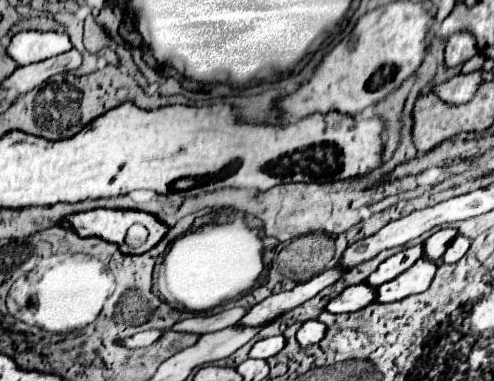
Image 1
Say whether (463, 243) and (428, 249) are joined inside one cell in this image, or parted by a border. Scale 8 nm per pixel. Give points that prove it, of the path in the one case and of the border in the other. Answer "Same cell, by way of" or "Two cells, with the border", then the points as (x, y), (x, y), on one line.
Two cells, with the border (441, 260), (443, 254), (445, 254), (447, 248), (450, 246), (450, 243), (453, 243), (453, 240), (458, 235)

